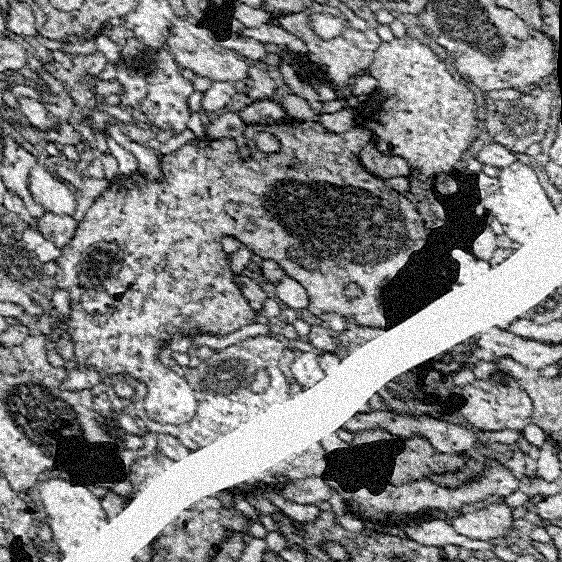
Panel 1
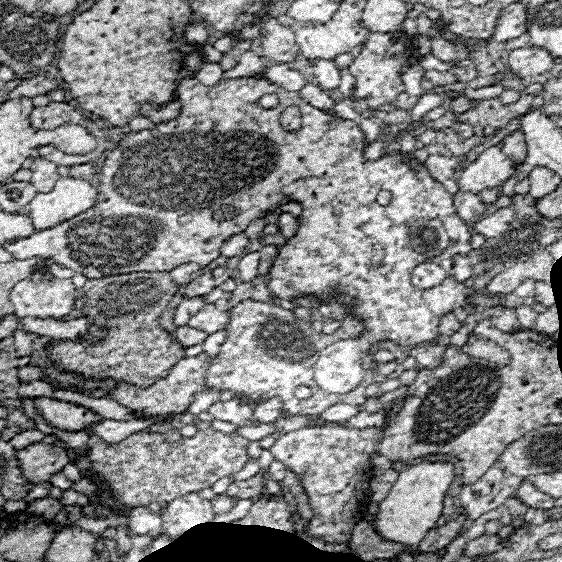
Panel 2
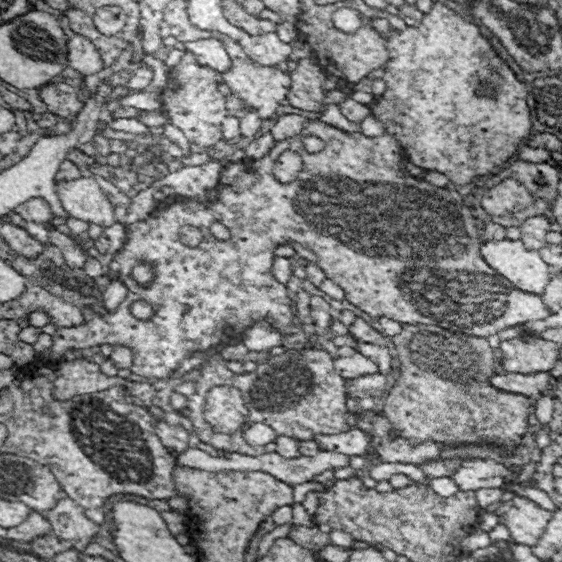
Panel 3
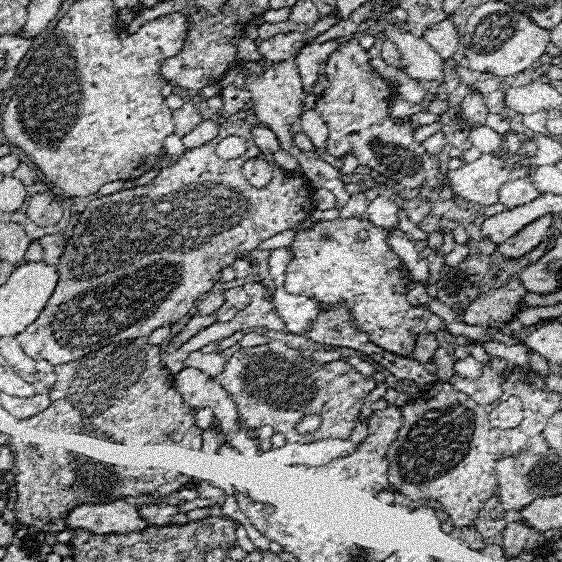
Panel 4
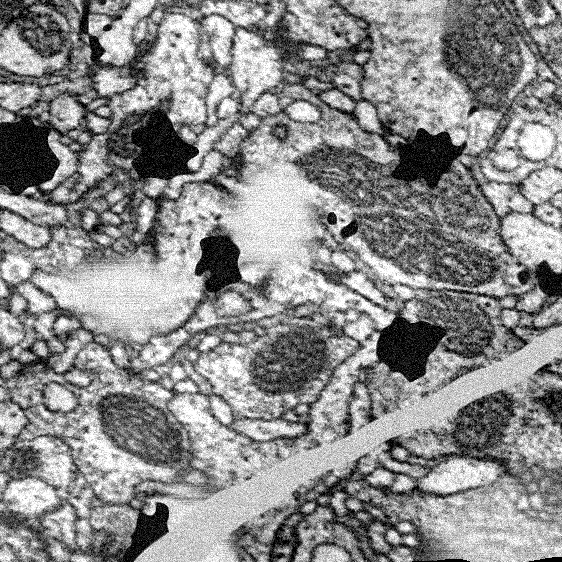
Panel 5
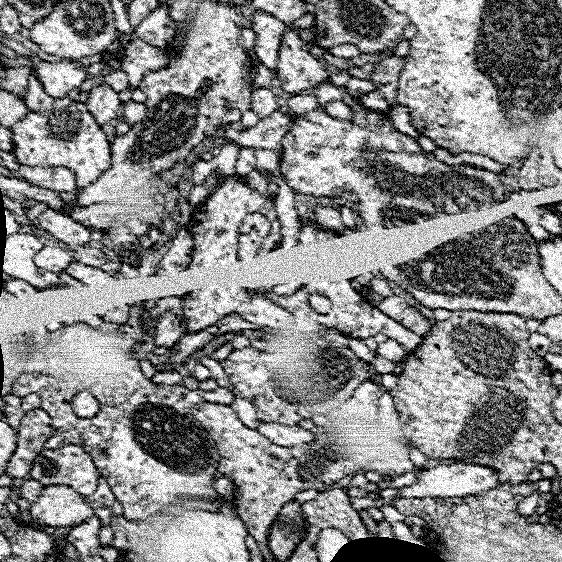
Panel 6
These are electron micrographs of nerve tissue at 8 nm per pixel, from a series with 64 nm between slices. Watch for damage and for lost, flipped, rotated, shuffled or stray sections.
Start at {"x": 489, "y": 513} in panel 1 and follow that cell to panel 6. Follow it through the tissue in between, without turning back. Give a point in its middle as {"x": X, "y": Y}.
{"x": 457, "y": 480}

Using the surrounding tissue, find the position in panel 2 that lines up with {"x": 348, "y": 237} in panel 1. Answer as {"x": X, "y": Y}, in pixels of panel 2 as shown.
{"x": 182, "y": 184}

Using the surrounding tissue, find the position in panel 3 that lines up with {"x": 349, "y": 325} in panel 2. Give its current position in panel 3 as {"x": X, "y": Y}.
{"x": 218, "y": 366}

